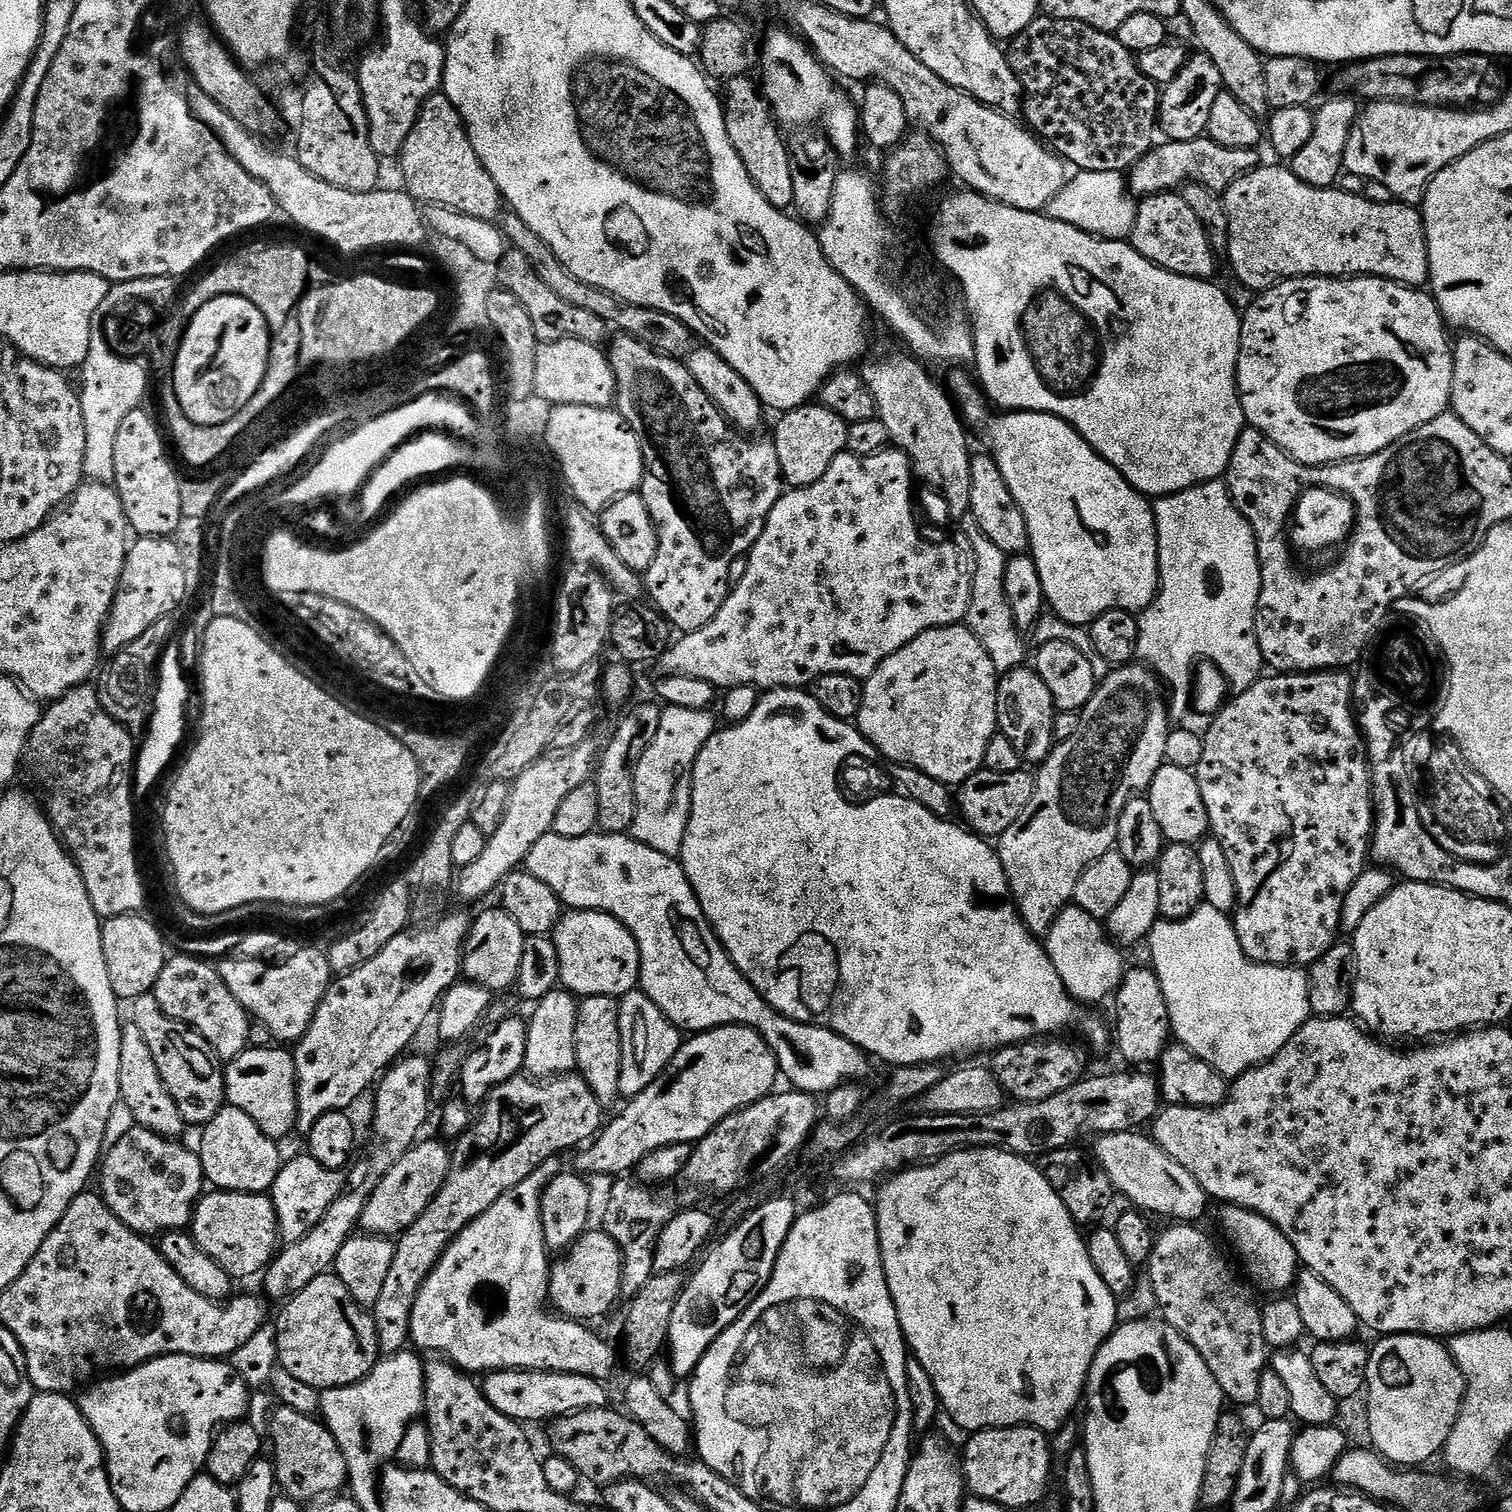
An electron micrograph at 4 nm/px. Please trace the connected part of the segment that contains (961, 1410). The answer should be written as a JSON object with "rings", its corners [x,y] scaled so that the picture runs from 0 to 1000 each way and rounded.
{"rings":[[[637,759],[636,762],[629,762],[628,765],[624,765],[622,767],[618,767],[616,770],[609,770],[605,772],[599,772],[593,777],[587,778],[581,784],[582,789],[578,793],[578,798],[579,800],[579,810],[581,811],[581,819],[582,819],[582,831],[583,832],[583,837],[585,838],[585,845],[587,849],[589,853],[589,858],[593,864],[594,869],[594,874],[595,879],[598,883],[598,888],[600,889],[601,895],[606,898],[607,901],[612,905],[612,908],[617,913],[618,918],[620,919],[620,925],[621,931],[624,934],[627,933],[627,937],[635,944],[638,944],[638,948],[642,948],[649,947],[650,944],[674,944],[679,943],[681,944],[687,944],[691,948],[698,948],[700,944],[707,941],[709,933],[712,931],[715,931],[716,924],[718,921],[720,914],[720,907],[724,901],[724,898],[726,896],[726,893],[730,890],[733,884],[738,880],[739,874],[738,872],[738,864],[739,858],[731,851],[731,848],[729,848],[729,845],[726,845],[726,840],[724,840],[724,835],[721,835],[721,829],[718,818],[716,817],[715,813],[711,807],[709,806],[708,800],[705,800],[705,798],[702,795],[702,792],[700,792],[700,790],[697,787],[697,784],[694,784],[693,780],[690,778],[690,774],[687,772],[685,772],[682,767],[679,765],[674,765],[670,762],[666,762],[662,759]]]}

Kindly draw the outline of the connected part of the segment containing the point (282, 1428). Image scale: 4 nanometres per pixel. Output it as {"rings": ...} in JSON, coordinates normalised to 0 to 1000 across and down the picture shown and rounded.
{"rings":[[[183,931],[179,935],[176,947],[177,950],[180,949],[179,963],[183,969],[183,980],[187,989],[199,993],[209,993],[228,983],[229,971],[224,954],[208,936],[198,935],[192,931]]]}

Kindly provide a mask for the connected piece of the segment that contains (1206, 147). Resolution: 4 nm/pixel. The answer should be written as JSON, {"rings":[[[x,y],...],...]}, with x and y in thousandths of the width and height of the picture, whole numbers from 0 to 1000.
{"rings":[[[798,91],[770,94],[768,98],[767,96],[763,97],[745,114],[746,126],[749,130],[756,131],[767,127],[774,127],[786,121],[794,122],[801,127],[809,128],[819,118],[834,110],[835,106],[832,101],[831,98],[814,98]]]}

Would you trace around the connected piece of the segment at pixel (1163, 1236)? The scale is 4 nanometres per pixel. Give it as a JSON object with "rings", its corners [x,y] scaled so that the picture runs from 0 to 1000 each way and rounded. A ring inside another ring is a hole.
{"rings":[[[778,808],[772,812],[775,812],[765,817],[765,823],[758,837],[758,846],[762,849],[767,870],[776,877],[776,880],[779,880],[779,882],[782,882],[782,885],[792,893],[792,896],[795,896],[795,901],[800,903],[800,909],[803,909],[803,914],[806,914],[813,929],[830,929],[833,914],[840,902],[840,892],[835,882],[834,863],[831,862],[830,858],[825,855],[826,850],[817,845],[812,832],[804,826],[804,821],[794,811],[788,808]]]}

